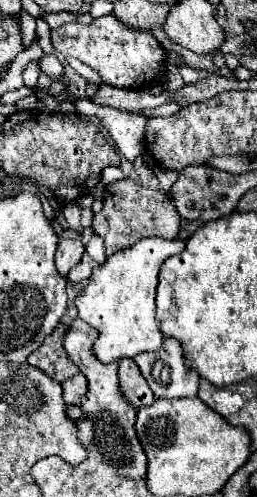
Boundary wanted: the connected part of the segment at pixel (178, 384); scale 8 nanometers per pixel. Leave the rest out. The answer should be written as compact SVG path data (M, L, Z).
M166 338L160 350L138 354L134 362L156 398L196 396L200 376L186 370L180 342Z

